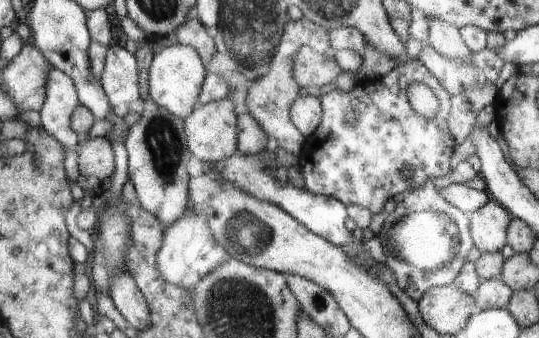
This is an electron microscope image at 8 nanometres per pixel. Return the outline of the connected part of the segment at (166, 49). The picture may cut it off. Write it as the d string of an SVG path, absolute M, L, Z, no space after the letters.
M188 44L163 45L162 51L154 54L153 64L149 74L149 92L156 104L170 110L174 116L187 118L197 109L209 71L206 70L205 61L194 46Z

